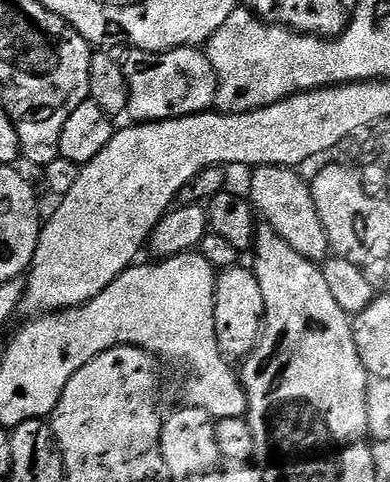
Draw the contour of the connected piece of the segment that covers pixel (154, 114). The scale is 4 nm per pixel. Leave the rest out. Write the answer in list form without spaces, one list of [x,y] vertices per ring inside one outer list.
[[[203,48],[168,49],[164,53],[132,51],[129,54],[128,58],[123,58],[122,64],[130,83],[127,116],[132,117],[133,122],[169,121],[195,113],[207,113],[215,106],[220,82]]]

